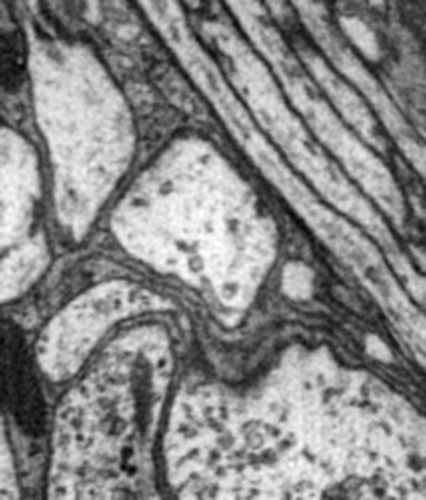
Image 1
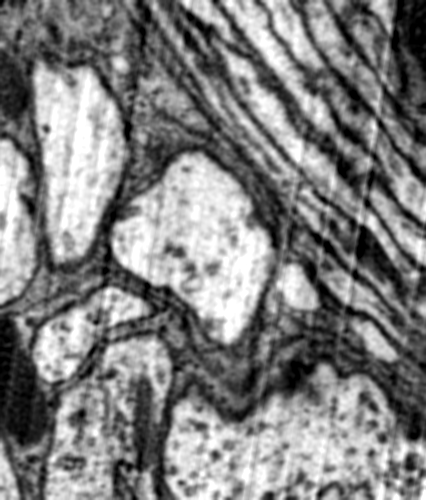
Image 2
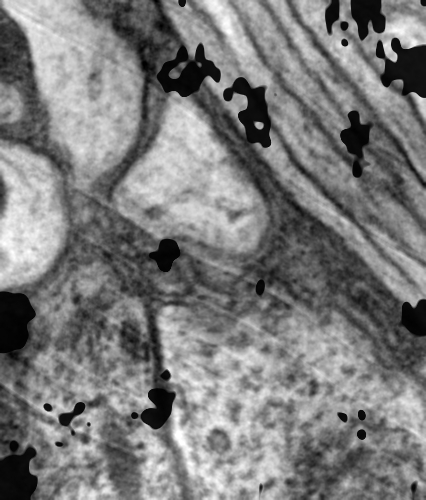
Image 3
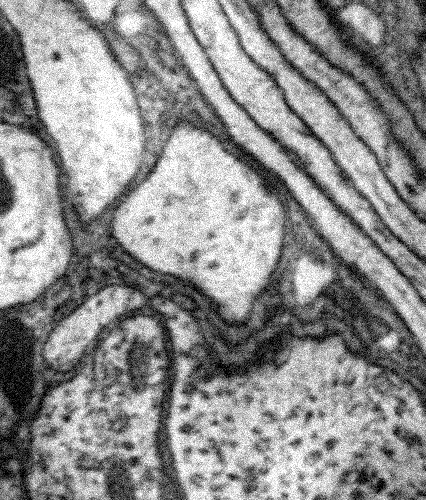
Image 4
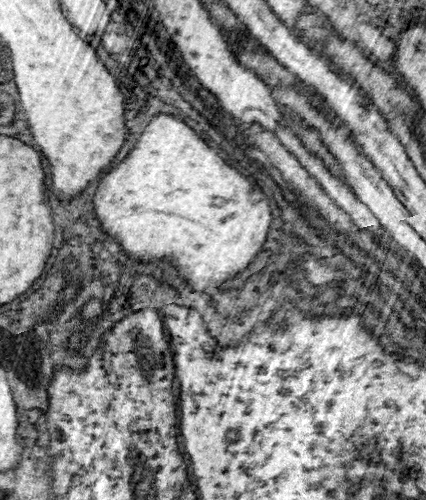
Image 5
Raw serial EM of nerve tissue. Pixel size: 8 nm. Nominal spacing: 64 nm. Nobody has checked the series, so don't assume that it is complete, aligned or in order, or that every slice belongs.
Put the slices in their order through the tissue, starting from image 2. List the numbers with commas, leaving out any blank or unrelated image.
2, 1, 4, 5, 3

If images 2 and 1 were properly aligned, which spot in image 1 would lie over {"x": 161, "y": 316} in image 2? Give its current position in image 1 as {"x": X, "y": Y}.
{"x": 166, "y": 311}

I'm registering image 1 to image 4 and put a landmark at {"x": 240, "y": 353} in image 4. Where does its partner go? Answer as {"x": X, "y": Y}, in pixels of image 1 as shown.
{"x": 235, "y": 341}

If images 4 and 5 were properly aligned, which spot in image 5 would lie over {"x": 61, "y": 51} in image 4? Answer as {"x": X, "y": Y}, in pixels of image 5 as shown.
{"x": 51, "y": 62}

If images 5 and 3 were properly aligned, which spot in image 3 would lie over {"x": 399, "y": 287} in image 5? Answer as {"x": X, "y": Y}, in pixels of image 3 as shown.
{"x": 385, "y": 306}

